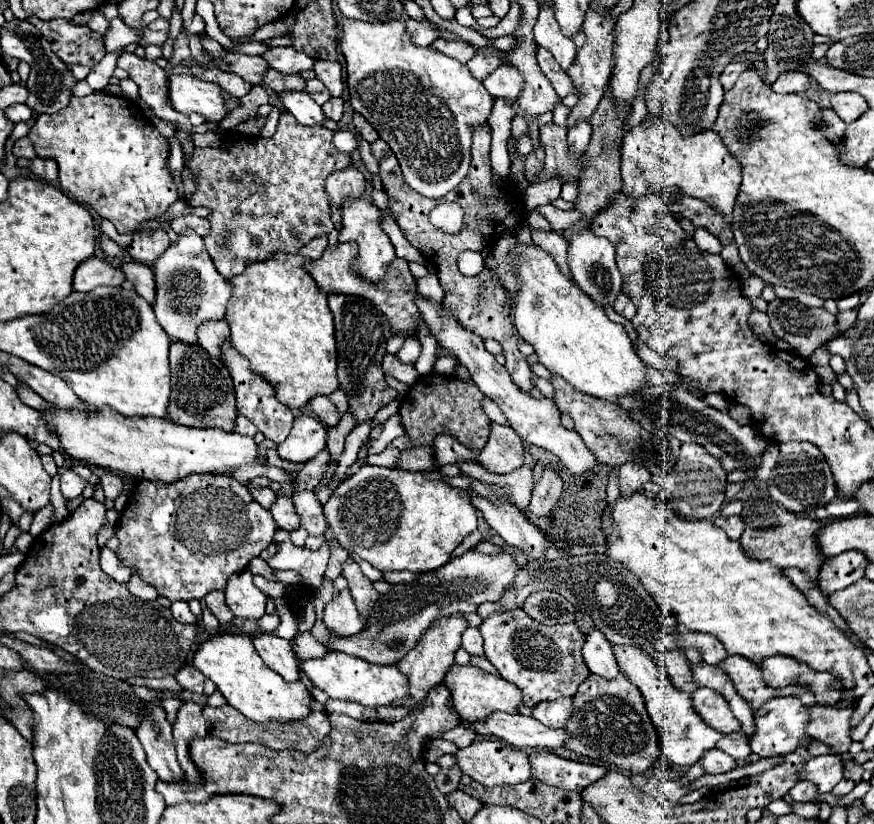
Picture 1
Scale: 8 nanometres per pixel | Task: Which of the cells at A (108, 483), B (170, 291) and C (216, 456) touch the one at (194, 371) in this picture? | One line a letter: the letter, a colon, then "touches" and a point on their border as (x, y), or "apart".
A: apart
B: touches (185, 342)
C: touches (197, 426)

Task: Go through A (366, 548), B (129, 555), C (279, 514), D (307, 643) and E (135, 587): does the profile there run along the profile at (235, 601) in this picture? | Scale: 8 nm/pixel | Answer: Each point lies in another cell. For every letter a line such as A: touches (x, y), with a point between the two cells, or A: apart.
A: apart
B: touches (232, 575)
C: apart
D: apart
E: apart

